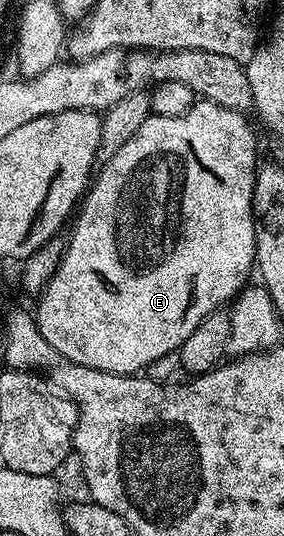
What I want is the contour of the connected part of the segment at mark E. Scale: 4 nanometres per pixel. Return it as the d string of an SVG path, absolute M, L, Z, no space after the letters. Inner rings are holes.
M197 101L181 117L151 114L145 125L141 125L141 129L137 129L137 133L133 133L133 137L129 137L129 141L125 141L125 145L121 145L121 149L117 149L117 153L113 153L113 157L102 164L103 168L98 168L74 216L73 226L70 228L71 240L66 240L63 260L59 262L54 277L38 296L39 308L34 308L33 311L35 323L41 329L41 337L45 337L45 341L49 341L49 345L53 345L57 353L61 353L71 363L85 365L89 369L101 369L114 375L137 375L146 372L151 363L157 361L157 357L176 354L189 333L193 333L193 329L197 329L201 321L209 317L209 313L220 310L239 295L250 280L247 278L250 275L252 278L255 265L253 187L255 168L261 159L255 148L255 131L247 119L250 118L242 111L225 109L225 105L206 101Z

